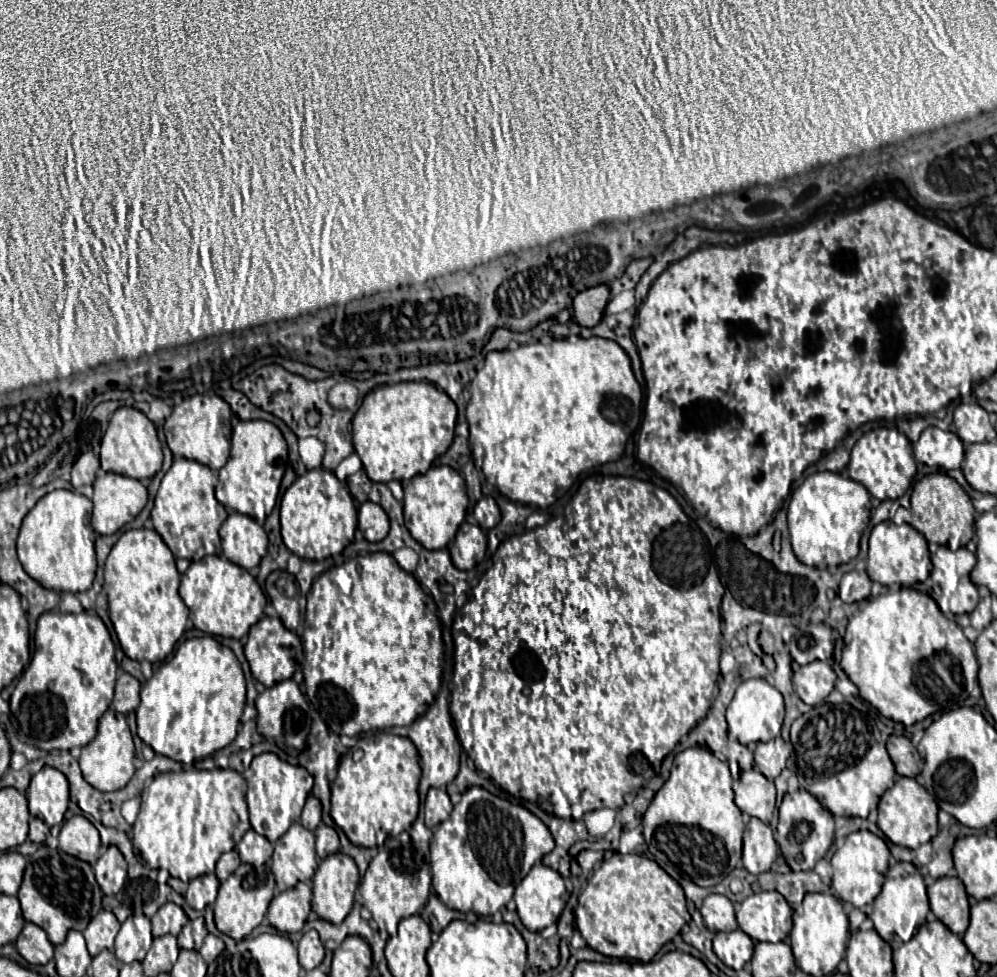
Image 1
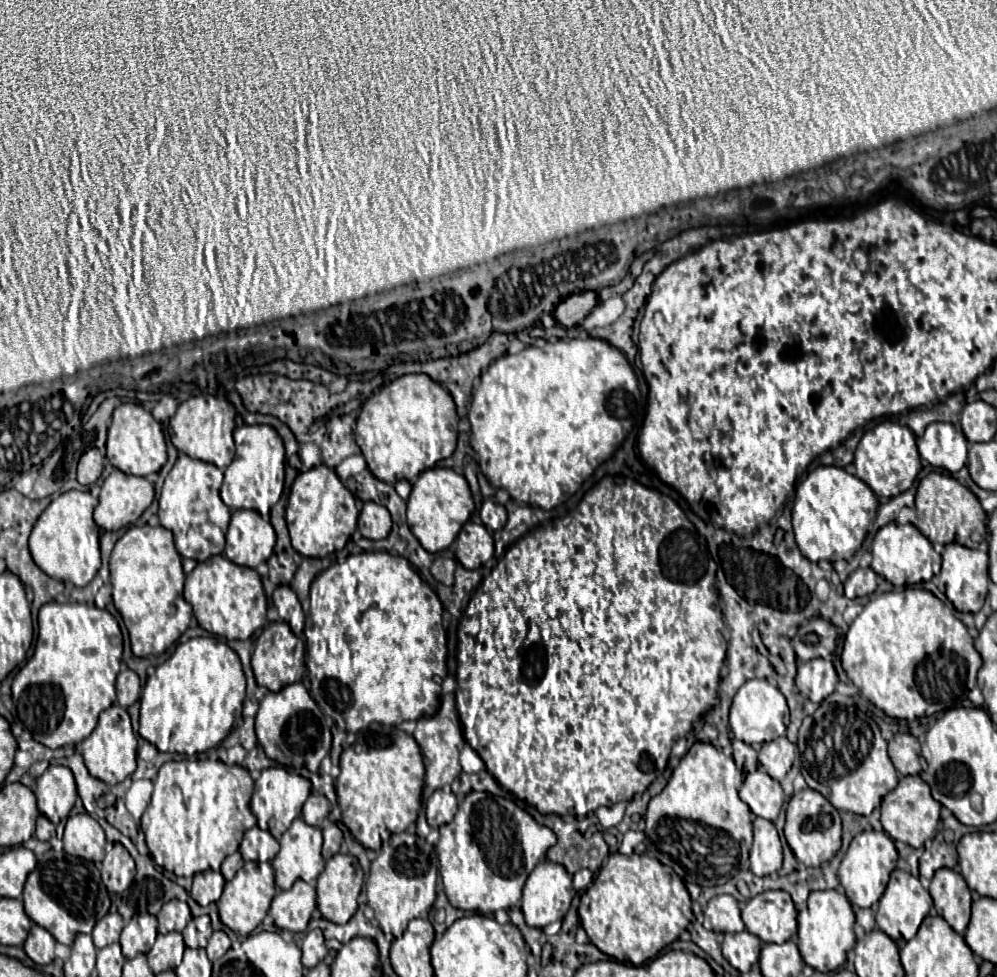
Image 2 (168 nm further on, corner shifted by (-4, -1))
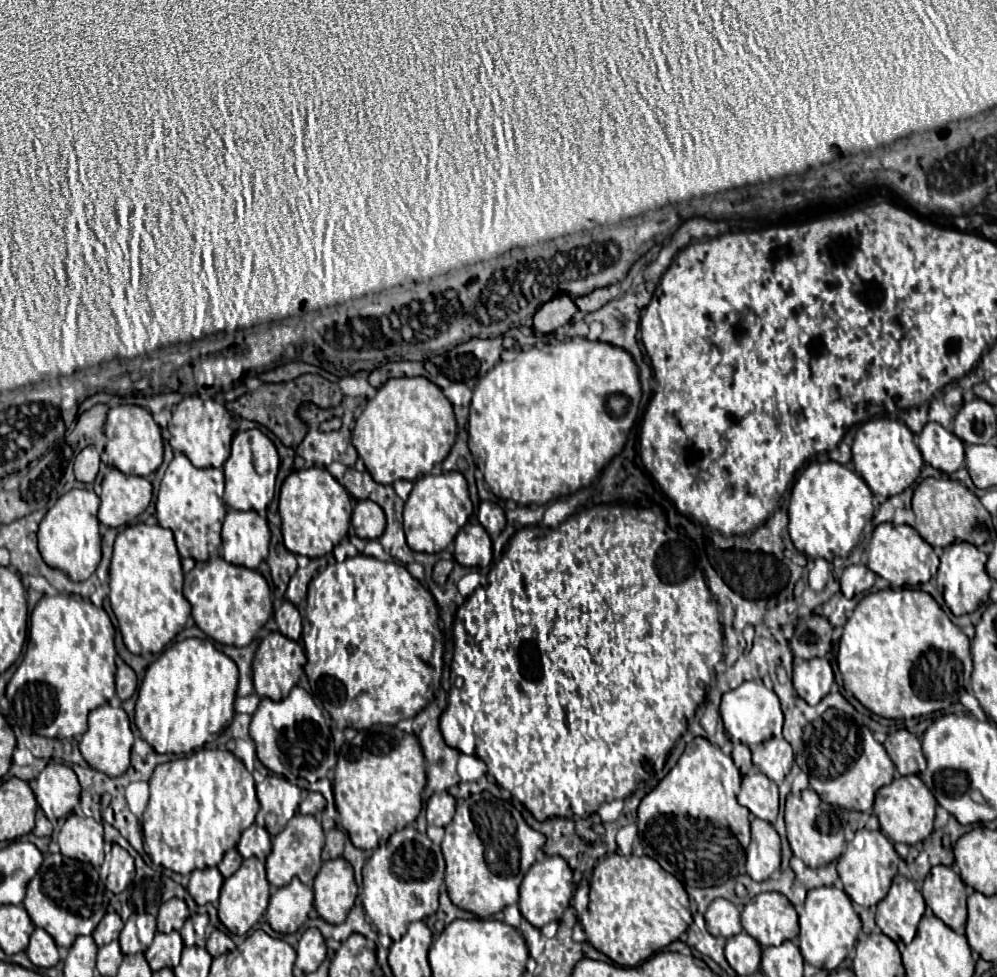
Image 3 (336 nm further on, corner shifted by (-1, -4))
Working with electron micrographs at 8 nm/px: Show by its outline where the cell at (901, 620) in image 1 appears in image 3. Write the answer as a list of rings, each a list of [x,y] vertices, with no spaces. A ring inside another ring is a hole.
[[[908,587],[867,594],[857,604],[853,616],[847,620],[843,628],[843,636],[839,640],[837,664],[843,676],[843,686],[851,690],[853,696],[867,710],[889,720],[917,718],[955,704],[959,700],[959,694],[967,690],[973,670],[970,640],[941,609],[941,606],[931,598],[931,594],[921,590],[909,590]]]

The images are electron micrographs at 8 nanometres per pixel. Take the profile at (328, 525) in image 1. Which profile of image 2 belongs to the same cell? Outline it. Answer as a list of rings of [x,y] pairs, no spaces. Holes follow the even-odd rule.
[[[318,465],[306,473],[300,473],[292,485],[288,507],[286,507],[286,523],[292,539],[292,547],[312,559],[322,559],[334,551],[346,547],[348,539],[356,531],[358,507],[354,495],[342,485],[336,471]]]

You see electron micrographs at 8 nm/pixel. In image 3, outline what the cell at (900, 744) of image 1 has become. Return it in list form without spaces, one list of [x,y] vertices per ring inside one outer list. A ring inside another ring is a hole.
[[[897,730],[897,732],[887,736],[883,746],[895,764],[898,777],[919,776],[926,769],[927,763],[922,751],[921,741],[911,732]]]

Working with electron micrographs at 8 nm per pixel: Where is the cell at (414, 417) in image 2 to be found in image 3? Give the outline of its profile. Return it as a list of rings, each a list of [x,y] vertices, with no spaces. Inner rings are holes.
[[[391,378],[377,390],[377,394],[367,402],[363,414],[355,420],[353,446],[375,482],[393,484],[395,480],[415,480],[417,476],[431,472],[437,462],[443,462],[455,442],[455,428],[453,406],[437,384],[427,378]]]

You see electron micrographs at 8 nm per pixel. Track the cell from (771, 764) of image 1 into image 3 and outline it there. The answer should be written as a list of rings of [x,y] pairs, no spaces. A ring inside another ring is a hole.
[[[773,736],[753,750],[753,764],[773,782],[781,784],[793,766],[791,744],[783,736]]]

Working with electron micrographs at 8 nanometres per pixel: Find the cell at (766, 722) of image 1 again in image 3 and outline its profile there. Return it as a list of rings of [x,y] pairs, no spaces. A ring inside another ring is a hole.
[[[743,682],[735,690],[729,690],[721,698],[721,718],[727,734],[747,746],[765,742],[773,736],[773,728],[779,722],[783,726],[783,712],[779,706],[779,698],[773,690],[765,688],[761,682]]]

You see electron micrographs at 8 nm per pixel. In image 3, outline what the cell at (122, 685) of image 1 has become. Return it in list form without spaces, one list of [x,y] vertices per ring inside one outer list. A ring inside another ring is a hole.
[[[121,662],[119,668],[117,668],[117,674],[115,674],[115,680],[117,680],[117,696],[121,700],[127,700],[127,698],[131,698],[135,694],[135,690],[137,690],[137,676],[135,676],[131,666]]]

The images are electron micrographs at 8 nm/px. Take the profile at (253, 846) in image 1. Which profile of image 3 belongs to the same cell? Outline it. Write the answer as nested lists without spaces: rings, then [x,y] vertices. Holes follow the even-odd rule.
[[[253,824],[247,830],[243,830],[237,850],[243,858],[255,856],[259,860],[265,860],[267,854],[271,852],[271,836],[265,828],[259,828],[257,824]]]

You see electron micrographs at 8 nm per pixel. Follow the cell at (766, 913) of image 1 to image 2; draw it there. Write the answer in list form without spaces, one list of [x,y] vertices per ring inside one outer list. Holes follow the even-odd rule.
[[[764,891],[742,909],[744,925],[764,943],[784,943],[796,935],[796,907],[786,891]]]

